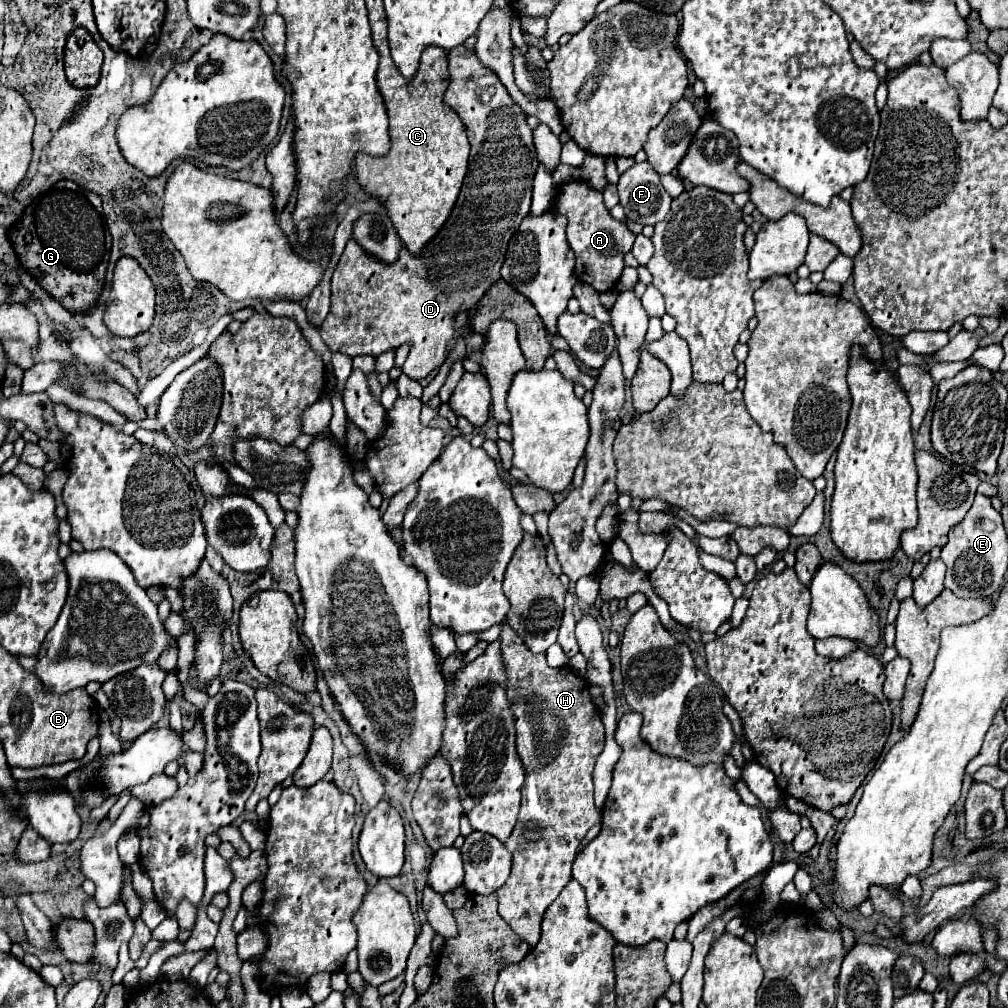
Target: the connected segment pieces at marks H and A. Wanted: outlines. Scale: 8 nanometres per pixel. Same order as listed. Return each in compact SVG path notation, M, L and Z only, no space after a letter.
M506 621L502 623L498 641L506 669L506 697L512 705L516 723L516 747L526 771L526 779L522 785L522 807L518 813L518 823L504 843L514 855L512 873L508 881L496 891L496 895L502 919L512 927L514 933L518 933L530 947L534 947L540 941L540 923L544 911L572 879L572 861L578 845L586 837L588 829L602 819L602 811L594 805L592 773L596 759L604 749L604 725L600 711L588 693L588 685L580 675L568 667L548 667L546 655L534 655Z
M576 179L570 183L562 183L558 187L558 195L552 207L558 215L566 217L566 241L576 255L576 277L582 283L592 285L598 293L612 291L624 271L624 255L632 249L636 235L620 221L612 219L608 209L604 207L602 193L592 189L586 181Z

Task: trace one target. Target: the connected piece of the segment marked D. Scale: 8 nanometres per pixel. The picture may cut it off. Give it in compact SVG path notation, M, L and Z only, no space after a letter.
M464 45L448 51L448 69L450 85L444 93L444 105L458 113L472 145L470 165L464 179L466 183L462 185L454 211L436 239L432 239L432 243L422 251L424 255L414 257L406 251L406 247L402 247L398 263L392 265L378 263L376 259L366 255L354 239L350 239L332 275L332 305L320 329L322 341L332 353L340 351L350 357L378 357L380 353L410 341L412 349L402 371L416 381L428 377L444 363L446 343L452 337L456 315L468 307L474 307L478 299L488 291L488 287L500 279L500 267L506 255L506 247L512 235L518 231L518 225L530 211L532 181L538 169L538 159L532 143L532 127L528 127L524 111L512 101L496 73L480 63L474 49L466 49Z

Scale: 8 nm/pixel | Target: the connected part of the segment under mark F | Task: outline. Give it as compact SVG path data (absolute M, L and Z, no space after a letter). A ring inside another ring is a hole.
M648 161L636 163L620 175L618 197L626 217L640 225L656 225L662 221L672 201L660 183L660 175Z

